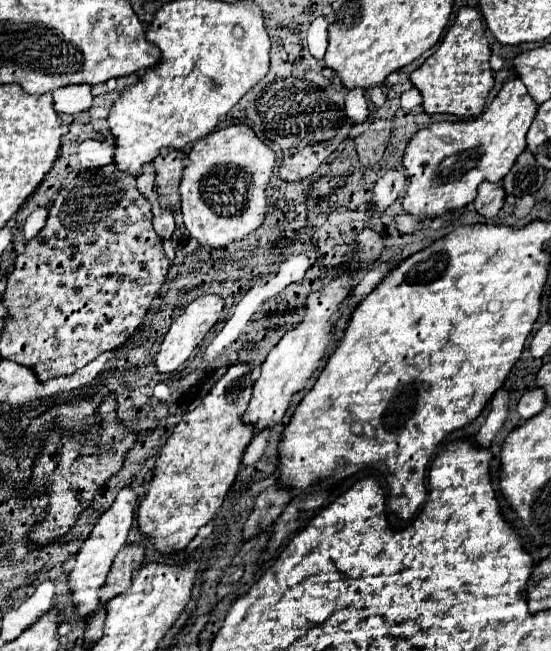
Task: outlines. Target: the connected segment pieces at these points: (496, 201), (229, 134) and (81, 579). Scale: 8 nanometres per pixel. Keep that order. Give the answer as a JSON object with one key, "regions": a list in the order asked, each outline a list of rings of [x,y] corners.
{"regions":[[[[483,181],[479,185],[479,193],[473,201],[475,205],[475,211],[487,219],[495,217],[499,213],[499,209],[503,207],[505,203],[505,191],[501,185],[497,183],[491,183],[491,181]]],[[[229,125],[225,129],[213,131],[211,135],[199,139],[187,155],[189,163],[183,171],[181,181],[181,213],[187,231],[205,247],[219,249],[231,241],[239,241],[261,227],[267,211],[267,183],[273,175],[273,167],[277,163],[277,153],[267,147],[251,127],[247,125]]],[[[123,487],[119,491],[117,499],[113,501],[113,505],[99,517],[99,521],[95,523],[91,535],[85,539],[83,547],[79,549],[75,567],[69,573],[69,589],[73,593],[73,603],[75,603],[79,615],[87,617],[87,615],[97,611],[97,607],[99,607],[99,589],[105,585],[105,579],[107,579],[107,573],[111,571],[115,555],[127,543],[127,535],[129,535],[129,529],[133,525],[137,505],[139,505],[137,493],[131,487]]]]}

